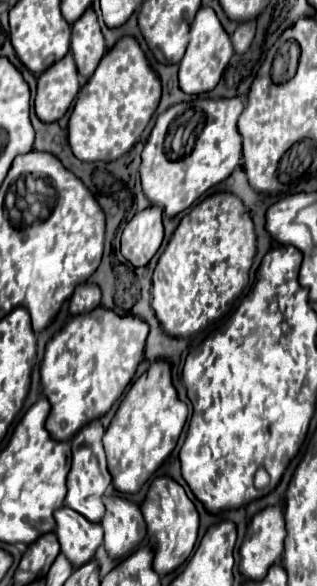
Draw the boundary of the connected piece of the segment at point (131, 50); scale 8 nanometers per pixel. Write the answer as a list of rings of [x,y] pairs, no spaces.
[[[132,36],[120,38],[116,42],[116,46],[106,52],[106,56],[98,64],[94,76],[86,82],[86,86],[82,86],[78,100],[76,100],[76,106],[70,114],[68,142],[74,148],[72,150],[74,156],[78,160],[84,160],[84,162],[112,162],[112,160],[120,158],[122,154],[126,154],[138,142],[140,134],[144,132],[152,114],[156,112],[158,102],[160,102],[160,92],[162,92],[160,80],[154,74],[154,70],[150,68],[138,42]]]

